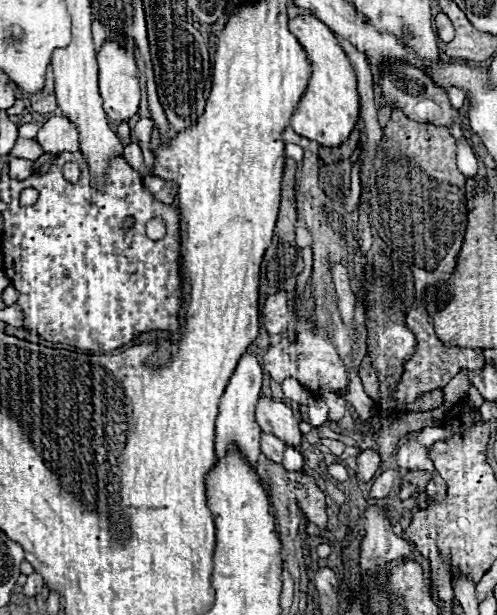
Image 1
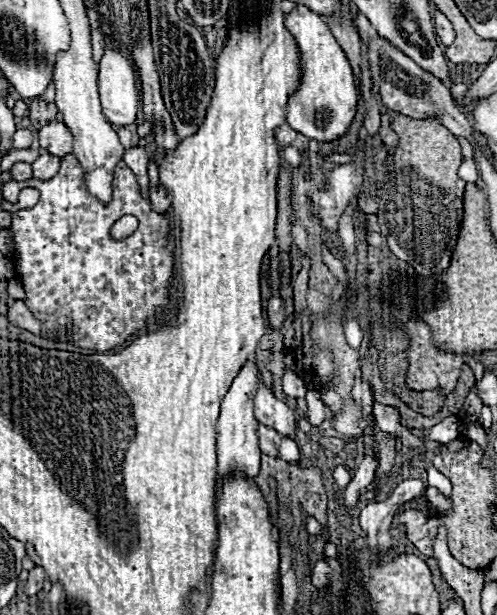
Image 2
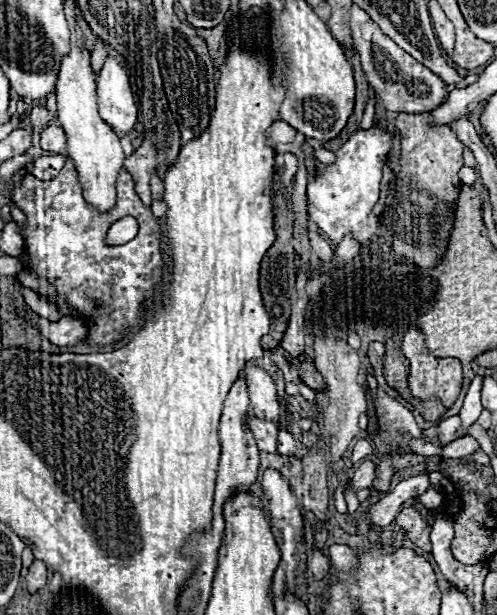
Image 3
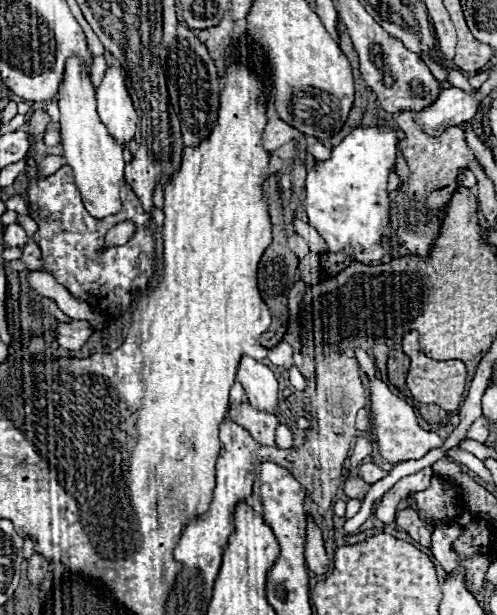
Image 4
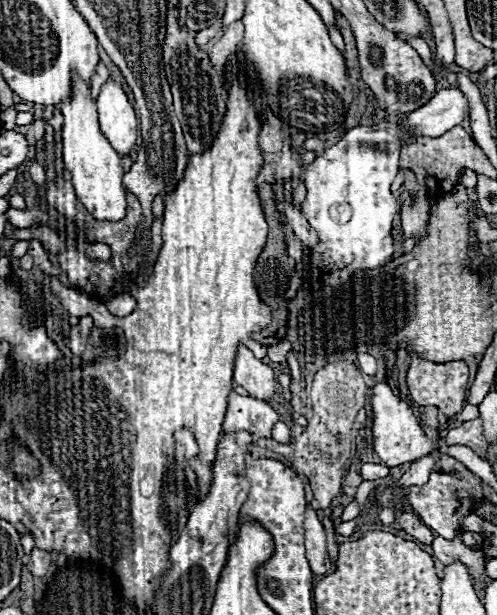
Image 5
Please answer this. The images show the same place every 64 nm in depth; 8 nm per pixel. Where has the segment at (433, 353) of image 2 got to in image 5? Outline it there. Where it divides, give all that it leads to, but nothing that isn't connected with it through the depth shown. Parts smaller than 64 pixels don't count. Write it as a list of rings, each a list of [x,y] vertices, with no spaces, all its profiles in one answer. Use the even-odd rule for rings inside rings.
[[[408,344],[408,354],[412,358],[412,364],[408,368],[408,390],[412,400],[418,406],[438,406],[444,414],[456,414],[464,406],[466,398],[466,386],[468,386],[468,366],[462,360],[452,360],[446,364],[436,364],[430,360],[424,360],[416,356],[412,346]]]

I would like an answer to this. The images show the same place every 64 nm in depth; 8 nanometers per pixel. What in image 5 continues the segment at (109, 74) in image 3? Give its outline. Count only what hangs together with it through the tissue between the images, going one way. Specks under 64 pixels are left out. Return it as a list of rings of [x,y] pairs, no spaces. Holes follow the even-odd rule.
[[[110,76],[100,90],[96,104],[102,132],[110,144],[114,144],[120,154],[130,154],[138,138],[138,120],[122,84]]]

